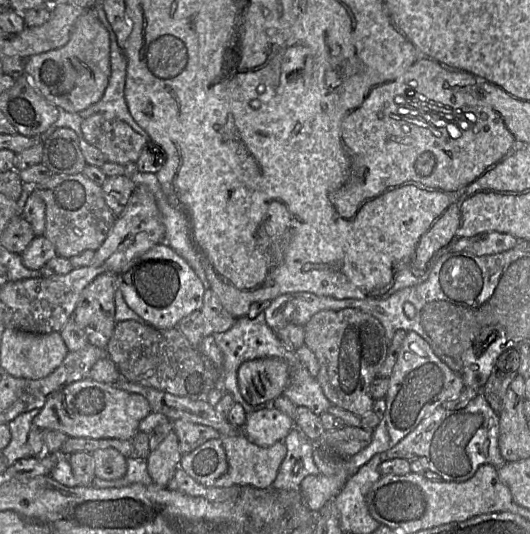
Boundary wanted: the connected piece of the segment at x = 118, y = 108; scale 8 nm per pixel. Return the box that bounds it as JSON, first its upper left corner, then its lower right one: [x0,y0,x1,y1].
[79,30,149,138]

